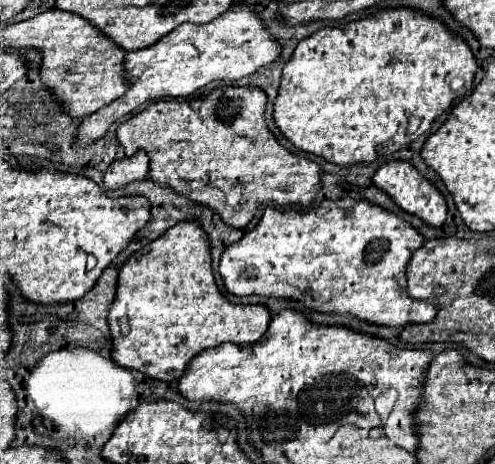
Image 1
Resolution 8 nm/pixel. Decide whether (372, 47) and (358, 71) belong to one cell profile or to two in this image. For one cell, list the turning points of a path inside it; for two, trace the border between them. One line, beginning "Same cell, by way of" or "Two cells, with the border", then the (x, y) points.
Same cell, by way of (380, 57), (359, 73)

